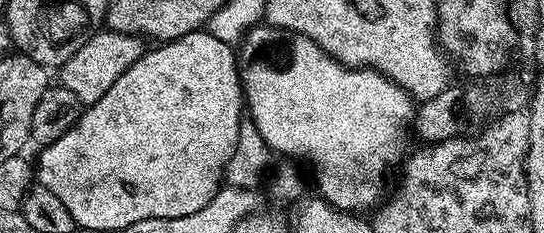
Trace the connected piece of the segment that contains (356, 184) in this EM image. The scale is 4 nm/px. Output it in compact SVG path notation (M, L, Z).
M303 34L293 35L292 41L294 46L282 46L278 50L278 54L282 57L282 67L273 74L270 66L266 62L262 62L258 66L258 98L247 97L244 102L245 109L248 111L248 117L255 122L256 128L259 129L260 136L273 151L278 154L292 154L303 158L308 165L314 166L314 178L318 181L317 193L323 202L333 206L335 210L343 210L345 212L364 212L371 208L377 207L383 201L384 193L382 189L386 186L386 173L390 169L397 167L403 161L404 155L407 153L406 144L404 142L404 124L409 125L416 113L416 103L409 94L406 94L402 86L398 86L390 78L386 78L382 74L376 73L369 68L355 68L352 66L341 66L335 58L325 54L315 42L308 40L308 36Z

